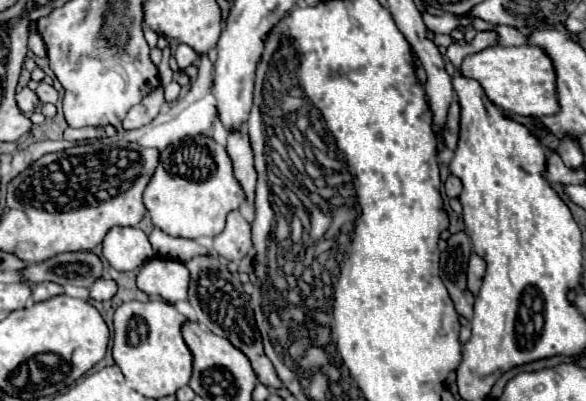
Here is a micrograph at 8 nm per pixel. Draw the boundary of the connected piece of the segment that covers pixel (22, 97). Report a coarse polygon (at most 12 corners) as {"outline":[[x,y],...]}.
{"outline":[[28,87],[16,93],[22,113],[32,113],[40,105],[34,91]]}

